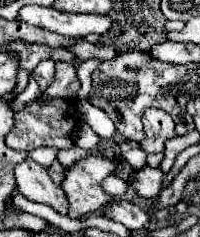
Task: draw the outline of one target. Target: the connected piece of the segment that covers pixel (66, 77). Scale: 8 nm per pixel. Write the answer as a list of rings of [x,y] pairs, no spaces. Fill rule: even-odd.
[[[65,62],[55,64],[55,78],[53,84],[41,94],[41,102],[47,102],[49,98],[75,98],[79,90],[79,80],[75,74],[75,66],[69,66]]]

